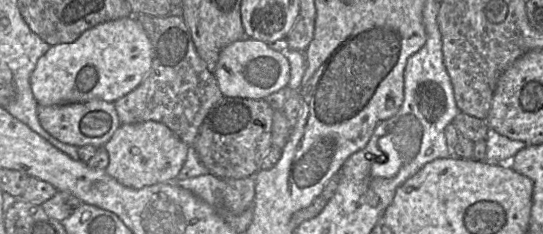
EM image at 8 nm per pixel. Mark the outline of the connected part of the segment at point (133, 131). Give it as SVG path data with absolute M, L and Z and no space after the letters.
M157 121L121 124L103 147L109 155L107 174L133 189L175 181L189 148L171 129Z

